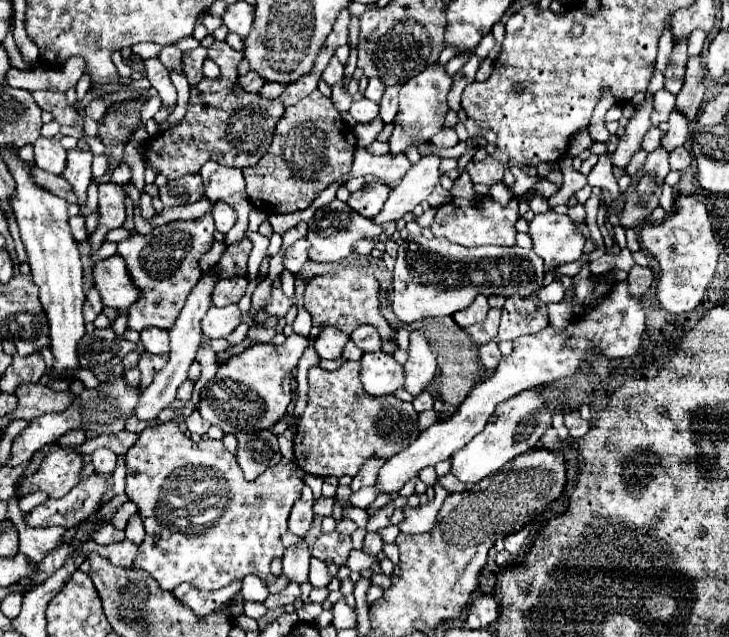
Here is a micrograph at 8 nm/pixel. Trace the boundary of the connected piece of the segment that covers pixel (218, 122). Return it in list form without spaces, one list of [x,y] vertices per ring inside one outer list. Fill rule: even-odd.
[[[215,42],[209,48],[209,58],[215,60],[221,74],[219,78],[201,78],[197,90],[191,86],[191,98],[185,118],[155,138],[149,138],[141,144],[139,152],[157,174],[163,174],[167,180],[177,180],[183,174],[197,174],[207,160],[215,160],[231,168],[255,166],[267,152],[269,142],[273,140],[273,130],[283,118],[285,106],[275,98],[263,98],[261,94],[249,94],[237,90],[237,64],[241,62],[243,52],[233,50],[227,42]],[[243,108],[243,118],[235,112]]]

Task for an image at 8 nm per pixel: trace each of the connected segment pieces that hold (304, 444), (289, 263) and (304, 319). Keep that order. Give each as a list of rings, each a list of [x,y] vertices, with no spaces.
[[[349,360],[333,372],[313,366],[309,370],[309,388],[309,404],[299,418],[293,448],[299,468],[313,476],[355,476],[365,460],[389,460],[421,434],[417,428],[419,414],[409,402],[395,396],[373,398],[365,394],[359,380],[359,362]]]
[[[297,240],[287,252],[285,252],[285,262],[283,262],[283,268],[297,274],[299,268],[309,260],[309,242],[303,240]]]
[[[301,308],[301,310],[299,310],[299,322],[293,324],[294,332],[309,337],[312,326],[311,316],[305,312],[305,308]]]

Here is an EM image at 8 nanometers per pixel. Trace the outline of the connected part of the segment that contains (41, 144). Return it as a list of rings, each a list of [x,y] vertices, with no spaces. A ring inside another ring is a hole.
[[[39,136],[35,146],[35,164],[41,170],[47,170],[51,174],[61,174],[65,168],[65,148],[57,138],[43,138]]]

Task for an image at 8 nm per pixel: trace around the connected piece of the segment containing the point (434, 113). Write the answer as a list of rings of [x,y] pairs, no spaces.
[[[439,64],[425,68],[421,74],[417,74],[415,78],[411,78],[409,82],[403,84],[403,88],[399,92],[399,112],[397,112],[397,118],[393,120],[395,130],[387,142],[389,156],[403,154],[405,148],[409,148],[409,146],[427,144],[431,140],[431,136],[435,136],[443,128],[445,114],[449,110],[449,106],[447,106],[449,88],[451,88],[451,76]]]

